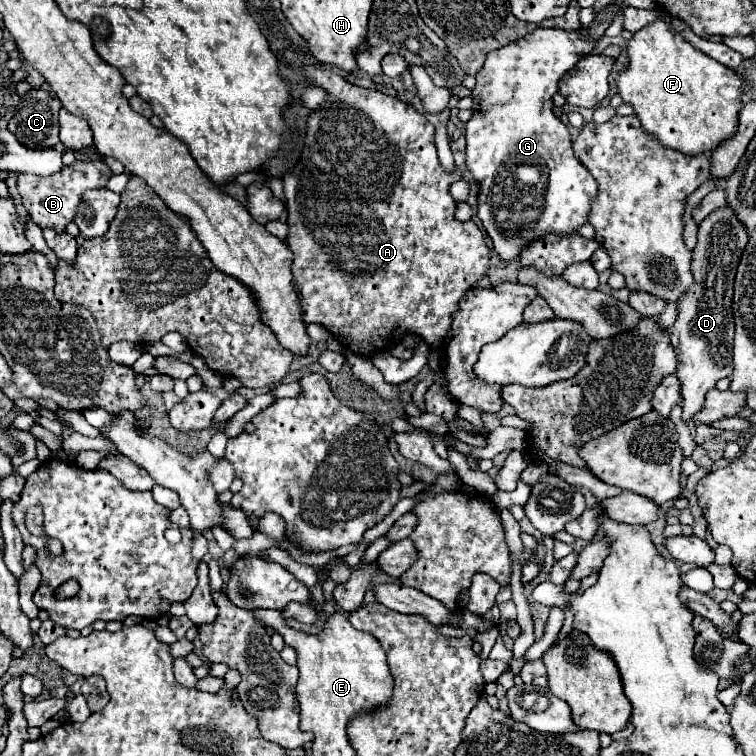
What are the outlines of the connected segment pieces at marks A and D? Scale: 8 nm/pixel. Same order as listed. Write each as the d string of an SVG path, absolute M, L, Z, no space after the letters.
M318 64L318 66L302 66L302 74L306 84L314 84L318 88L322 88L328 96L330 102L326 102L326 122L322 122L322 138L324 140L316 140L316 144L312 146L312 154L310 156L302 156L294 168L290 172L284 174L284 194L288 200L286 212L288 212L288 226L290 232L286 236L286 246L292 250L294 260L292 260L292 276L294 282L300 290L302 296L302 308L304 308L304 322L306 324L320 324L326 326L326 330L340 342L344 344L348 350L356 352L356 354L374 354L374 352L382 352L382 350L390 350L392 346L396 346L398 342L402 342L402 338L410 332L420 334L430 346L440 346L442 340L446 338L450 324L452 324L452 314L458 310L458 302L460 298L488 272L488 260L490 260L490 250L484 242L482 232L478 230L476 224L472 222L458 222L454 218L454 208L456 208L456 200L450 196L448 188L452 182L462 178L462 170L454 170L454 172L446 172L440 166L438 154L436 154L436 142L434 142L434 126L426 120L424 114L420 114L414 106L402 102L400 98L394 96L386 96L378 90L372 88L360 88L360 86L352 86L348 84L342 76L336 76L334 70L330 70L330 66L326 64Z
M716 208L698 228L698 244L692 252L694 286L686 292L686 298L678 302L678 318L672 326L672 346L680 366L676 376L682 382L682 420L690 422L692 416L702 410L704 394L716 386L720 378L732 374L732 340L734 340L734 316L732 316L732 290L740 256L748 244L748 230L738 222L736 214L728 208Z

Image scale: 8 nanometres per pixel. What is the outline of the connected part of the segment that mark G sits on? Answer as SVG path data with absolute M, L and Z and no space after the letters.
M612 10L606 18L594 16L588 30L580 28L576 32L566 32L558 28L536 28L518 42L510 42L510 46L490 52L482 70L476 74L476 86L472 90L474 116L466 122L466 164L480 182L478 218L492 238L496 252L506 262L516 260L520 250L532 240L542 238L548 232L574 234L578 226L588 220L590 204L598 194L598 184L574 156L568 128L552 112L552 96L558 92L558 80L570 72L580 58L594 50L618 12L620 10Z

